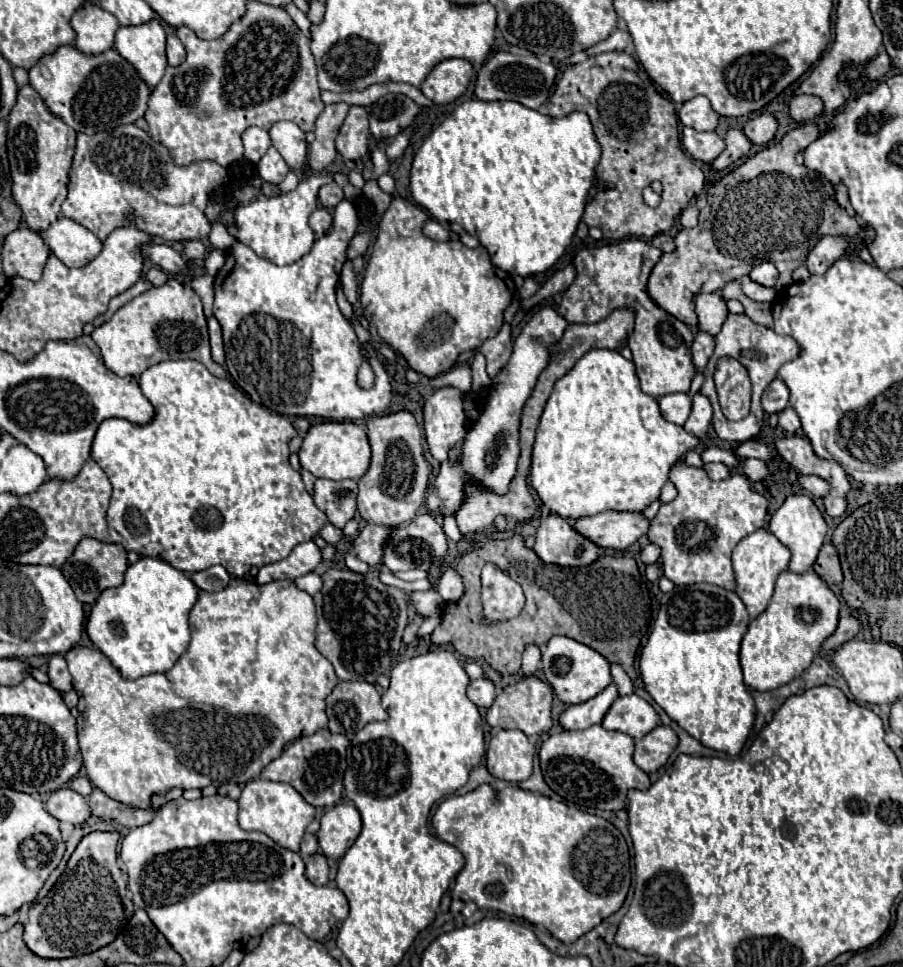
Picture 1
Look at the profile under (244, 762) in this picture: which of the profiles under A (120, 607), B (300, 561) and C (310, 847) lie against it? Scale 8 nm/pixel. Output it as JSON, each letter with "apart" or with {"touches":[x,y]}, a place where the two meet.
{"A":{"touches":[157,671]},"B":{"touches":[274,580]},"C":"apart"}

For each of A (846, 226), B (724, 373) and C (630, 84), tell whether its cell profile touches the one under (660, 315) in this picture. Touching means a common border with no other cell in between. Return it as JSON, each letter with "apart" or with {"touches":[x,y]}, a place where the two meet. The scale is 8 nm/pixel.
{"A":{"touches":[659,304]},"B":"apart","C":{"touches":[629,237]}}

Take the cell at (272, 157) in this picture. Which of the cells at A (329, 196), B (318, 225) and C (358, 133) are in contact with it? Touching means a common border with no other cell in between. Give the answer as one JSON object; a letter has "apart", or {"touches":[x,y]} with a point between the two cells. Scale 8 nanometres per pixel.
{"A":"apart","B":"apart","C":"apart"}

